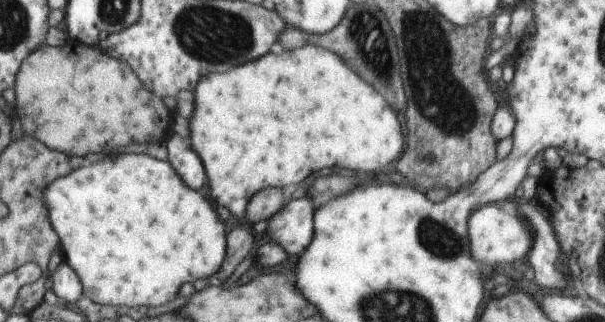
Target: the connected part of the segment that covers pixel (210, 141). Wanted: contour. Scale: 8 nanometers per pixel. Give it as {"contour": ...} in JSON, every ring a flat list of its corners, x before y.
{"contour":[[301,47,301,49,293,49,293,51,283,51,283,53,269,53,257,61,239,65,227,73,211,73,205,75,197,81,194,90,195,104,194,113,189,119,189,136,191,149,199,154,199,159,203,163,203,167,209,169,207,177,209,177,209,189,211,189,211,197,225,205,229,209,231,215,235,215,237,219,245,217,245,207,249,203,249,199,267,187,287,187,287,185,297,185,301,181,305,181,311,173,317,173,321,169,329,169,329,167,339,167,339,169,351,169,351,171,373,171,373,169,383,169,389,163,393,163,395,159,401,157,404,149,403,133,401,133,401,123,399,117,395,115,395,111,391,109,391,105,383,99,383,95,379,95,371,85,367,85,337,53,321,49,321,47]]}

